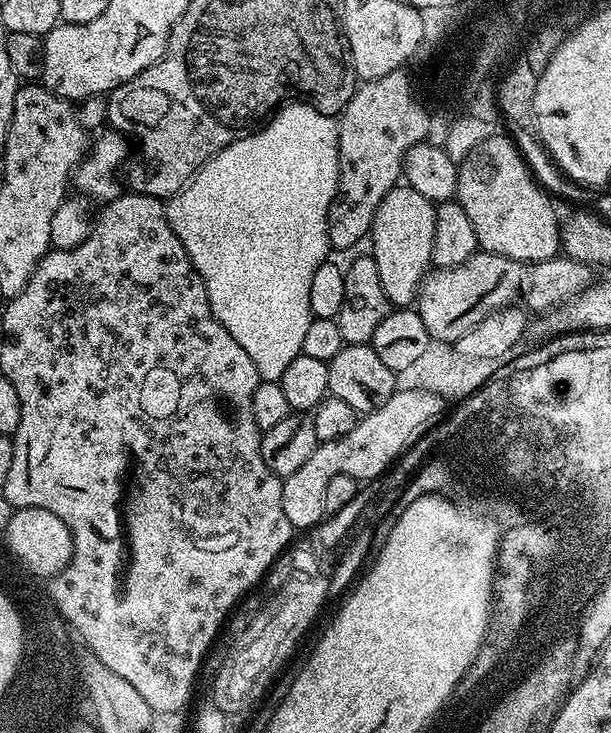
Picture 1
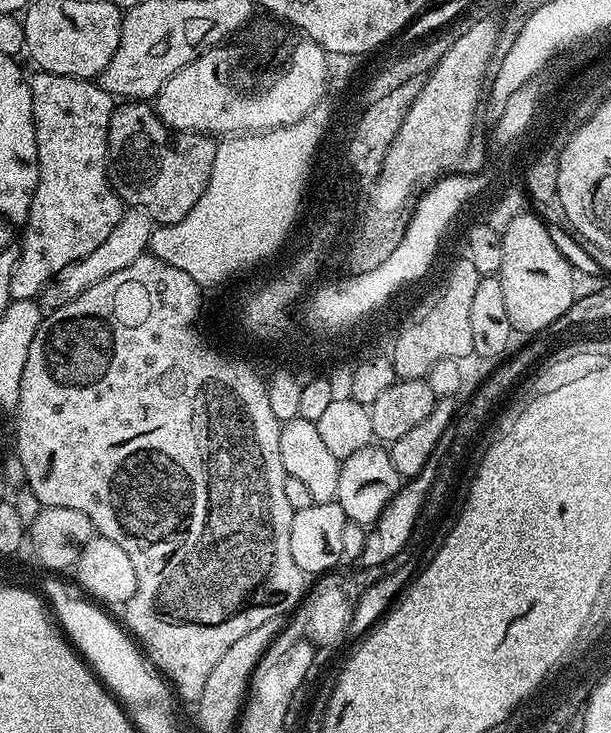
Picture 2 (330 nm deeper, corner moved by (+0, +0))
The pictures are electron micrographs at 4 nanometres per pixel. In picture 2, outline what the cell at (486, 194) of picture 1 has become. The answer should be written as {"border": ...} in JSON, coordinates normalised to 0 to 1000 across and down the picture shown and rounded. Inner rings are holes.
{"border":[[[858,288],[851,295],[841,297],[835,308],[828,310],[823,325],[822,363],[815,377],[822,385],[833,439],[846,454],[877,453],[871,456],[884,456],[889,447],[902,449],[910,437],[920,434],[933,422],[935,415],[944,409],[938,397],[936,359],[917,345],[913,336],[907,336],[907,325],[900,325],[897,307],[869,288]]]}

